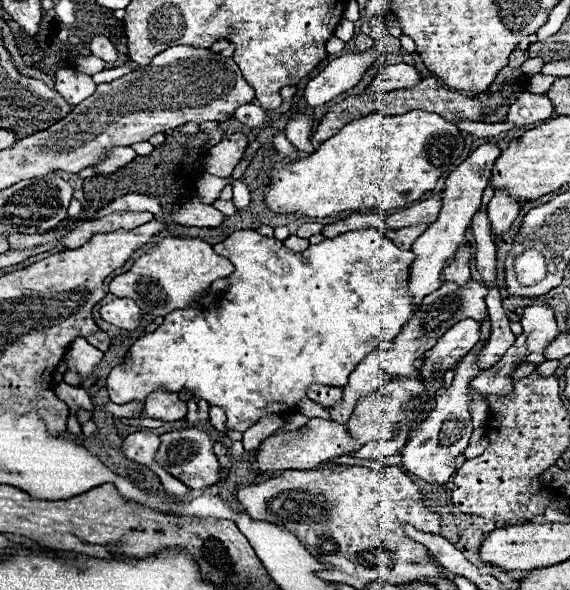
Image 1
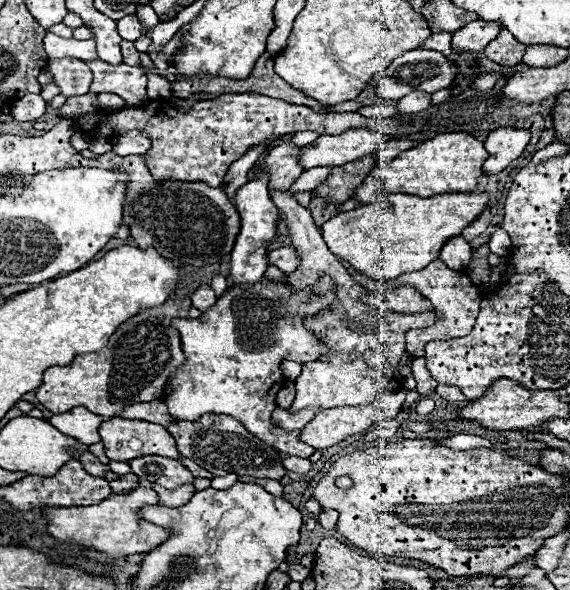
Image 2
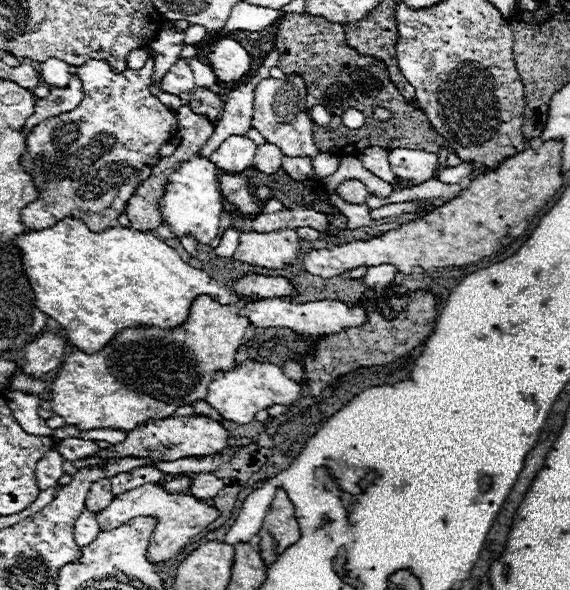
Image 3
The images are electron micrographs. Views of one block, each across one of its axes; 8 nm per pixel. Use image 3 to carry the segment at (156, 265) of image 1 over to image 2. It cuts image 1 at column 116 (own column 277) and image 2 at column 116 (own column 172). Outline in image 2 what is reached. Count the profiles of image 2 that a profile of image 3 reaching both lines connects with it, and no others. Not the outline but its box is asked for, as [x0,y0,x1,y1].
[38,296,190,416]

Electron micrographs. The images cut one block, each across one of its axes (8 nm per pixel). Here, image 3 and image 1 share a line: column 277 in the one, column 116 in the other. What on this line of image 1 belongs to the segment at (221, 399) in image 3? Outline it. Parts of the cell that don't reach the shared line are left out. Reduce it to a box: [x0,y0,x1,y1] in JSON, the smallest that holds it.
[106,228,414,432]

